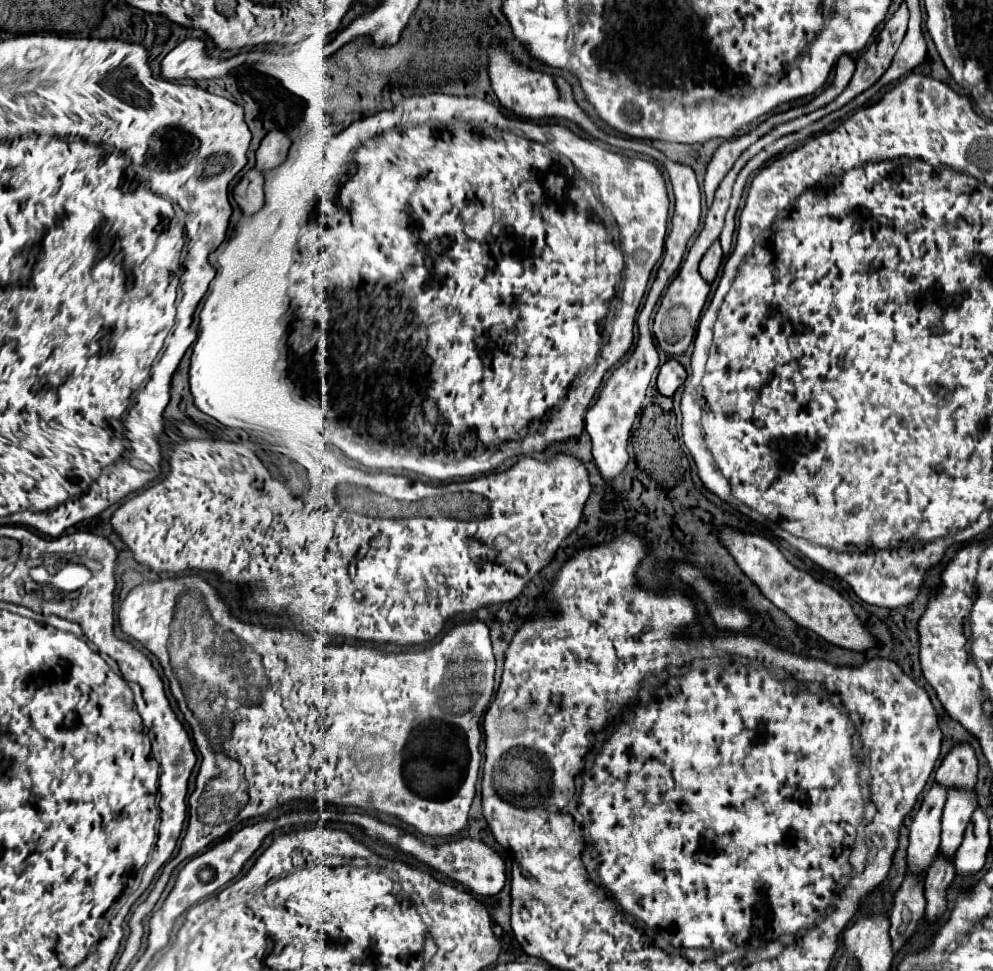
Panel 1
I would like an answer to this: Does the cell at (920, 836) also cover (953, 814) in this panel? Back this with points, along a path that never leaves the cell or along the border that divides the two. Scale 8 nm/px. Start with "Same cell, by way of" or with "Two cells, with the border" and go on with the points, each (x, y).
Two cells, with the border (939, 849), (942, 832), (942, 815), (946, 804), (947, 790)

